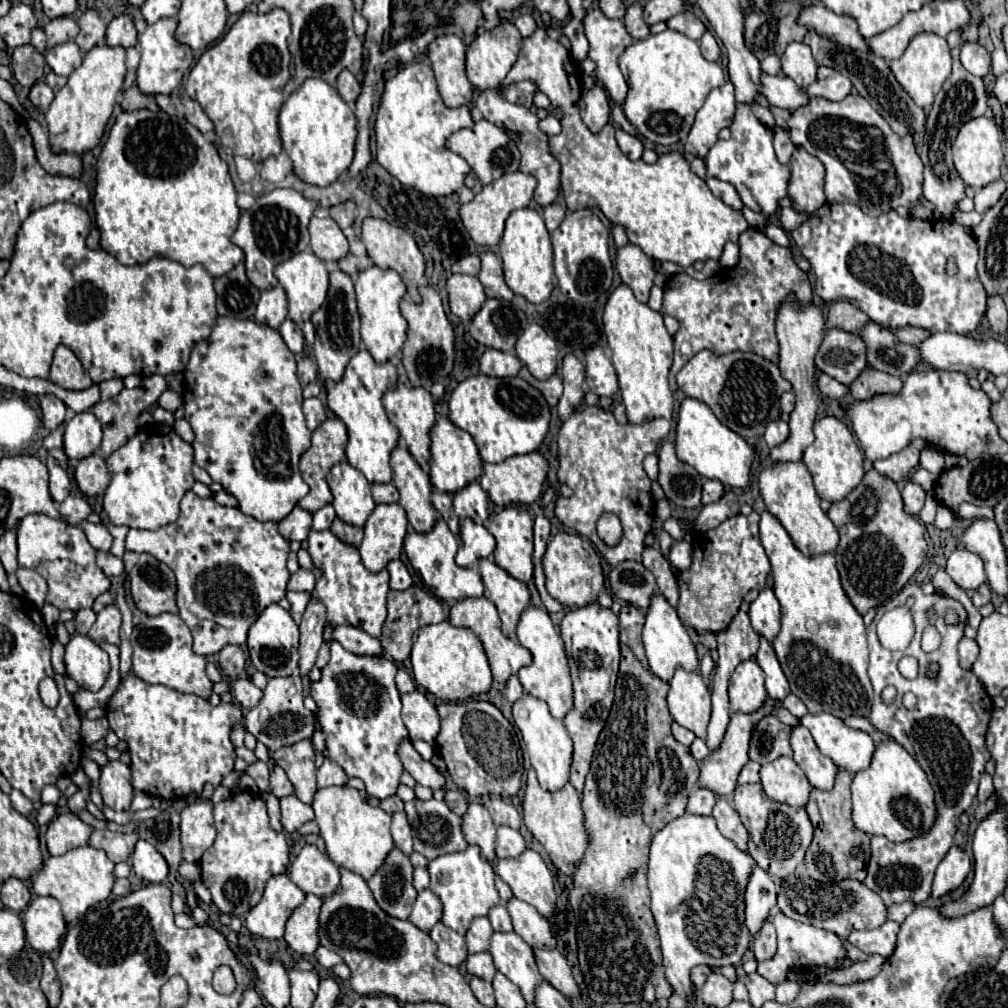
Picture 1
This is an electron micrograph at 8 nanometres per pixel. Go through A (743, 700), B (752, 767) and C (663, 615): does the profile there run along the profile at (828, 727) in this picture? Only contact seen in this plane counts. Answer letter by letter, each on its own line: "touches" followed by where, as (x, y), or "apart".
A: apart
B: apart
C: apart

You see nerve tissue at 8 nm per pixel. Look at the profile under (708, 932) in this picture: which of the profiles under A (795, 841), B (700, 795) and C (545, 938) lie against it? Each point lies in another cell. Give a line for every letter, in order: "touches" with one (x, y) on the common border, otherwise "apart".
A: touches (752, 857)
B: touches (698, 814)
C: apart

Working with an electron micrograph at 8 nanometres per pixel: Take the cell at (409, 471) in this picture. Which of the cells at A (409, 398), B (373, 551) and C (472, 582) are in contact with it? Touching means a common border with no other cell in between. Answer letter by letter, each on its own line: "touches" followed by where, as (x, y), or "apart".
A: touches (413, 457)
B: touches (405, 513)
C: touches (425, 531)

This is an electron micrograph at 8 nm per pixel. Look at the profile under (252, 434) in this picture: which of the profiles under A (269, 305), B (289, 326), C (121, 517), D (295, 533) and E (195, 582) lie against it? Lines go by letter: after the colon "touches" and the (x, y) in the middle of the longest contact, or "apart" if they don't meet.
A: touches (264, 324)
B: touches (285, 343)
C: touches (193, 452)
D: touches (289, 513)
E: touches (254, 517)

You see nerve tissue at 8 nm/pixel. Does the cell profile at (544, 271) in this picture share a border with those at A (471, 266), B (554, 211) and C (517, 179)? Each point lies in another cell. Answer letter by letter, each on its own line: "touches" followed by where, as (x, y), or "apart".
A: apart
B: touches (544, 221)
C: touches (506, 219)

